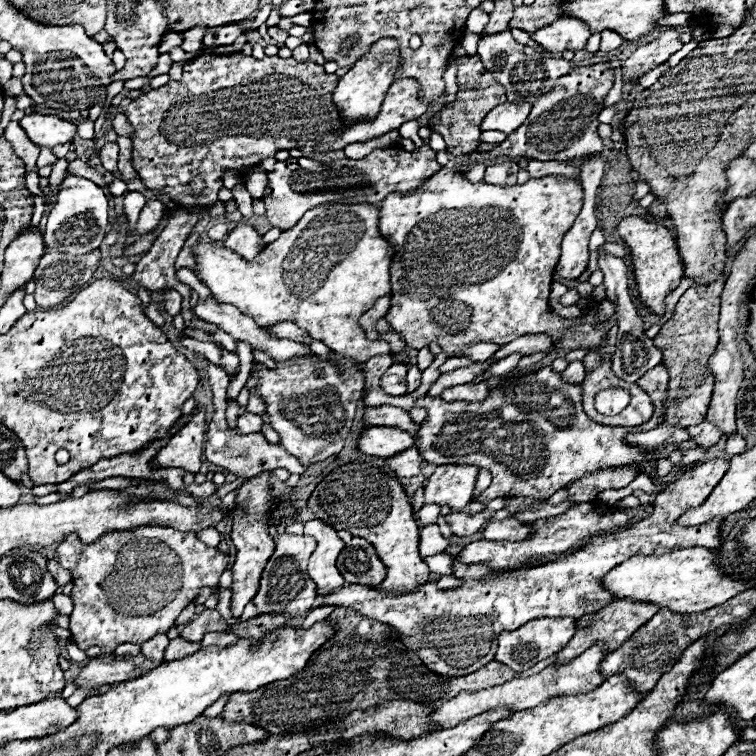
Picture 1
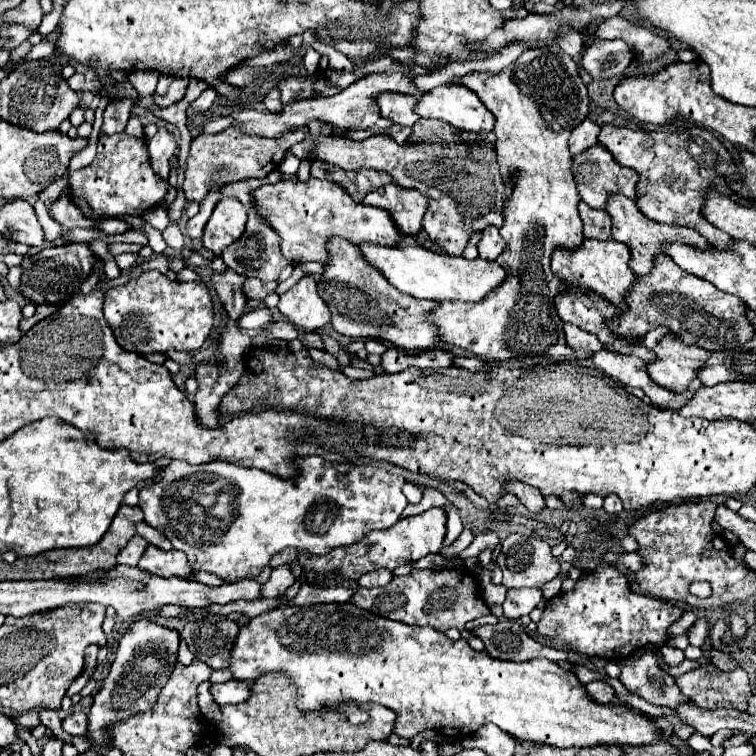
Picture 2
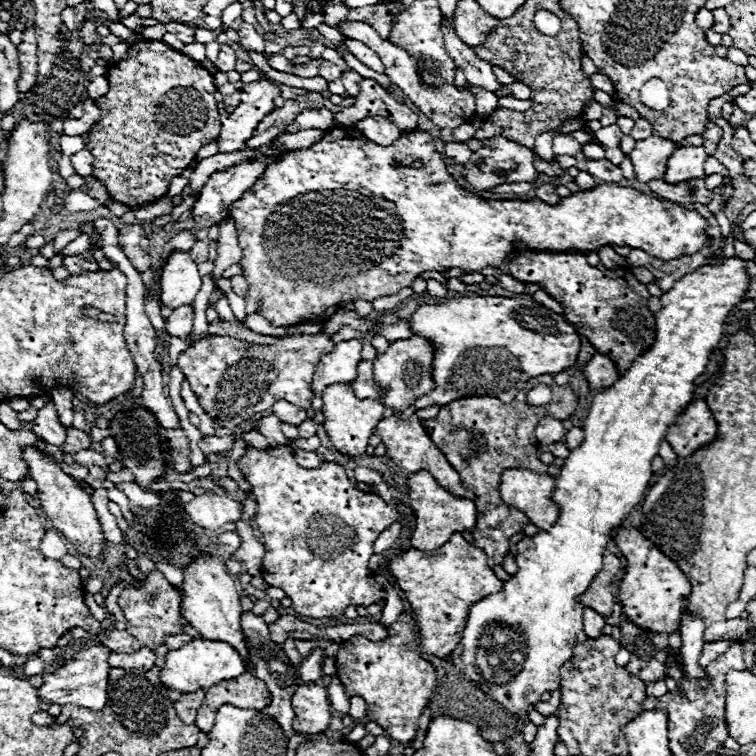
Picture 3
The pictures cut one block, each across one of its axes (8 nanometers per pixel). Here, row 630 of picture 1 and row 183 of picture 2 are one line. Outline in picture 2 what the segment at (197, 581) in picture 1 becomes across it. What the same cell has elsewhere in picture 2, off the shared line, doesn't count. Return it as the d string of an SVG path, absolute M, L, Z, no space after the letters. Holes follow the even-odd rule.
M128 134L100 136L98 154L88 168L70 174L70 198L86 218L102 220L116 214L136 214L150 206L158 206L166 196L168 184L158 180L150 168L146 142Z

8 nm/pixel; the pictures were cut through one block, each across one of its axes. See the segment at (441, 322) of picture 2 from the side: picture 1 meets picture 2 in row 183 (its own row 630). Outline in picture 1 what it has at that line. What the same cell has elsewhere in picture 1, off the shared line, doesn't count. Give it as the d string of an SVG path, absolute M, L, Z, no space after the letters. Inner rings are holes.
M538 618L534 622L528 622L526 626L512 630L512 632L502 632L498 636L498 650L496 650L496 658L498 662L506 662L506 666L522 672L532 668L534 664L538 664L544 658L554 656L558 650L562 650L570 638L574 636L574 628L576 628L576 620L574 618Z

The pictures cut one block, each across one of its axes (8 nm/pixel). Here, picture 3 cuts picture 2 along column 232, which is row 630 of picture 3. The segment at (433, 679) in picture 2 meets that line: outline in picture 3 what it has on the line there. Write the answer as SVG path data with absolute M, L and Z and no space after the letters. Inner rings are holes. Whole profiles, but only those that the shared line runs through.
M618 528L614 532L614 542L628 562L618 592L618 600L622 604L624 616L632 618L636 626L644 626L646 630L652 632L672 634L674 630L678 630L684 604L692 592L688 578L670 558L666 558L650 540L644 538L644 534L640 534L634 528Z

